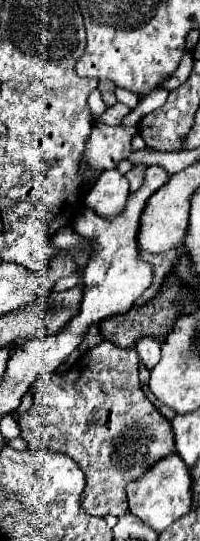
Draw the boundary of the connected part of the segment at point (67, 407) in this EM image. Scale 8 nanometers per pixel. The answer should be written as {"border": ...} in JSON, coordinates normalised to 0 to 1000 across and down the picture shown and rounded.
{"border":[[[510,630],[500,638],[440,645],[320,693],[240,689],[180,701],[180,708],[160,712],[170,749],[150,760],[90,771],[100,808],[140,819],[140,830],[220,837],[320,837],[390,856],[390,863],[430,878],[430,900],[400,919],[400,933],[440,952],[470,956],[630,952],[630,896],[660,885],[690,885],[760,856],[870,834],[870,800],[850,778],[820,774],[720,730],[690,704],[690,675],[700,664],[670,641],[600,645],[550,630]]]}

